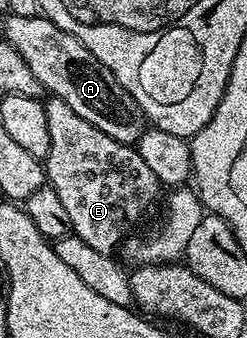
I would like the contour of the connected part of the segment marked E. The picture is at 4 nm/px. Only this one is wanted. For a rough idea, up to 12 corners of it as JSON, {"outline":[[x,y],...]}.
{"outline":[[45,105],[46,183],[110,255],[157,201],[137,146]]}

